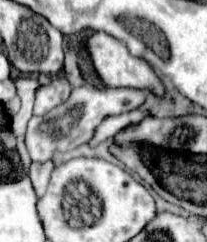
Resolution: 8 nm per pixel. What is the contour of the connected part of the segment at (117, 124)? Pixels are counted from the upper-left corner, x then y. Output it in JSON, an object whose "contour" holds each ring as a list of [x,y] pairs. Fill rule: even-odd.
{"contour":[[[136,109],[136,111],[132,111],[132,113],[122,113],[122,115],[116,115],[116,117],[108,117],[108,119],[104,119],[104,121],[100,123],[100,127],[96,129],[96,135],[94,135],[94,139],[90,141],[90,145],[98,145],[98,143],[102,143],[104,139],[114,137],[114,135],[116,135],[118,131],[122,131],[124,127],[134,125],[134,123],[140,123],[140,121],[146,119],[146,117],[150,117],[150,111],[140,111],[140,109]]]}

